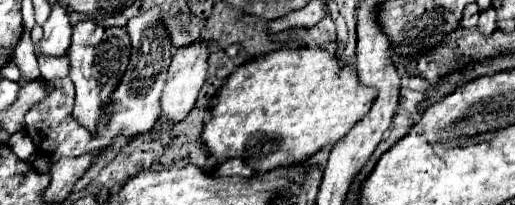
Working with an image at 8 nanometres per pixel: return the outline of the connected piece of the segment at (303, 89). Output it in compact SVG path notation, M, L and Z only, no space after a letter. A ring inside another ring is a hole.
M278 49L270 51L250 63L240 65L216 93L216 103L210 109L210 119L204 123L200 133L206 151L218 159L226 161L232 157L244 159L256 173L266 173L276 167L288 167L306 161L316 151L326 145L340 141L370 109L376 99L376 89L360 87L356 69L342 69L334 55L326 49Z

